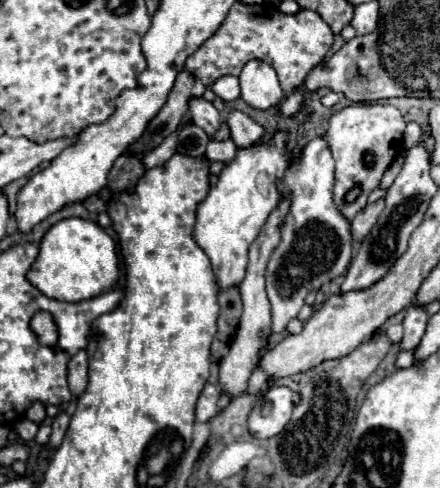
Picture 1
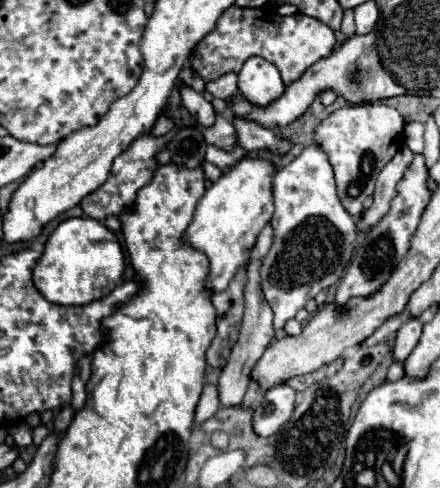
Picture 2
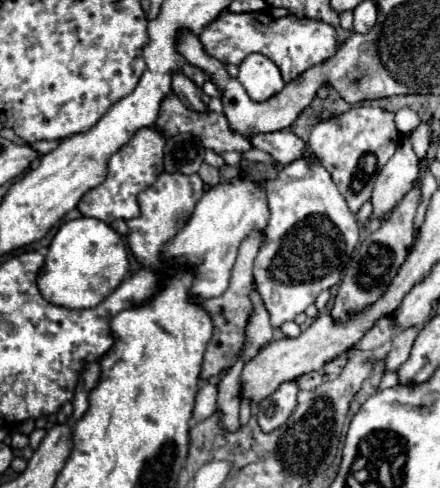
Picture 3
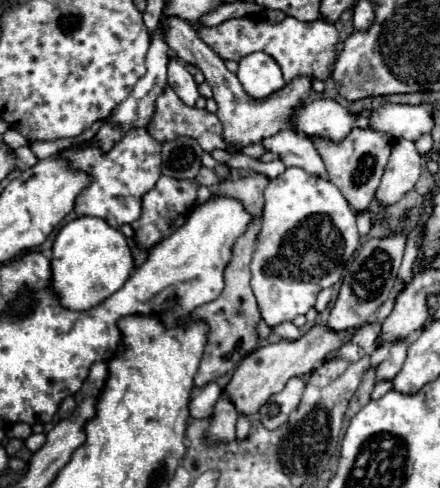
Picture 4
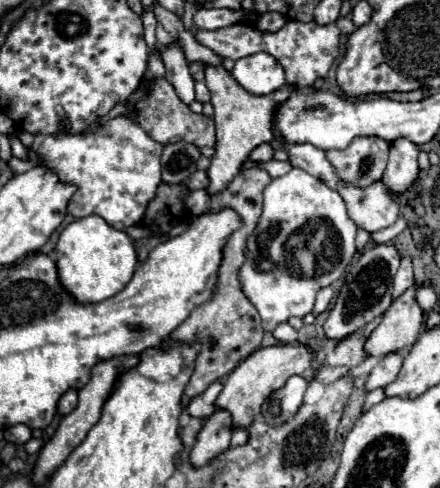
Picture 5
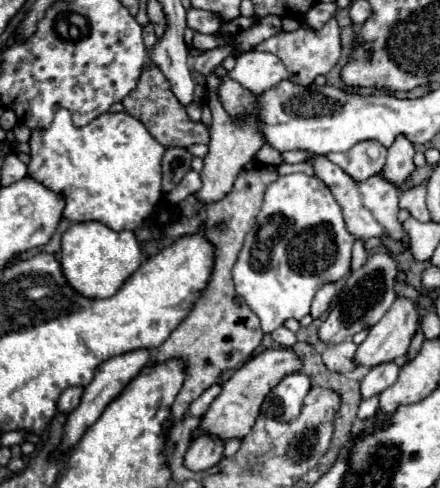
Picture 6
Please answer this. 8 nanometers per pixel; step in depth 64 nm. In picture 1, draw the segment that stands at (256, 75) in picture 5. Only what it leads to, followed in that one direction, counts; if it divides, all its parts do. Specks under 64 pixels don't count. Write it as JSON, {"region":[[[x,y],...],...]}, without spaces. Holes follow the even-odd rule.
{"region":[[[250,60],[238,78],[242,100],[248,102],[252,108],[268,110],[280,104],[284,98],[276,70],[262,60]]]}

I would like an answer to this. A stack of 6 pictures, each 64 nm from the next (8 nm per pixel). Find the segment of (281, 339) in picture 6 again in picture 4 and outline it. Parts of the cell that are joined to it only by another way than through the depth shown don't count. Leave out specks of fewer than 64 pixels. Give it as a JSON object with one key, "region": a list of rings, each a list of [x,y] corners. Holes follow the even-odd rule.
{"region":[[[292,322],[278,324],[278,326],[274,328],[274,332],[276,332],[280,338],[284,338],[284,340],[298,340],[298,338],[300,338],[300,330],[298,330]]]}

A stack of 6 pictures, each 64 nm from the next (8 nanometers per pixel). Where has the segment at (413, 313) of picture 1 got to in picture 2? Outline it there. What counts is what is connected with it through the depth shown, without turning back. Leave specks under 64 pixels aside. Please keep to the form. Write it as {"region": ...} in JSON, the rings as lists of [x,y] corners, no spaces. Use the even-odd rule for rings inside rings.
{"region":[[[408,318],[402,322],[402,326],[396,334],[394,348],[392,348],[394,362],[404,362],[410,356],[410,352],[418,344],[420,334],[422,334],[422,322],[418,318]]]}

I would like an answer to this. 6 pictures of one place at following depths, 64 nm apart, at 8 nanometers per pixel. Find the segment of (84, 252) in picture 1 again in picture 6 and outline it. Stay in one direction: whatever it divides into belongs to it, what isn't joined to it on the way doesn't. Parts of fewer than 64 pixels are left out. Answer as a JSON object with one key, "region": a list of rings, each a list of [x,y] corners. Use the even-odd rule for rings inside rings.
{"region":[[[78,222],[72,224],[62,236],[60,264],[64,276],[82,296],[108,298],[118,292],[126,278],[140,266],[142,250],[134,232],[114,232],[100,222]]]}

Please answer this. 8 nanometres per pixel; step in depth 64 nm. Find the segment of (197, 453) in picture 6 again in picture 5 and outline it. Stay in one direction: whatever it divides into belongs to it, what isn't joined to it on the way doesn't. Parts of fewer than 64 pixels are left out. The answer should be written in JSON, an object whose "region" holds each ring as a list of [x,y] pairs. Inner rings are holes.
{"region":[[[216,410],[200,430],[196,444],[190,452],[190,464],[194,468],[210,464],[216,456],[220,456],[230,446],[230,414],[226,410]]]}

